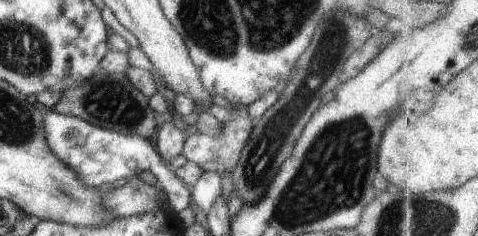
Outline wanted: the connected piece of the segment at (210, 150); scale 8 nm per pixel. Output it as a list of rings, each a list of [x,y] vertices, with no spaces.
[[[227,108],[227,110],[231,112],[232,119],[222,124],[221,131],[216,136],[196,133],[186,136],[183,142],[180,154],[185,157],[186,161],[192,161],[195,165],[198,165],[203,172],[212,171],[219,175],[223,171],[230,172],[237,163],[241,148],[250,134],[253,123],[249,116],[240,117],[235,109]]]

